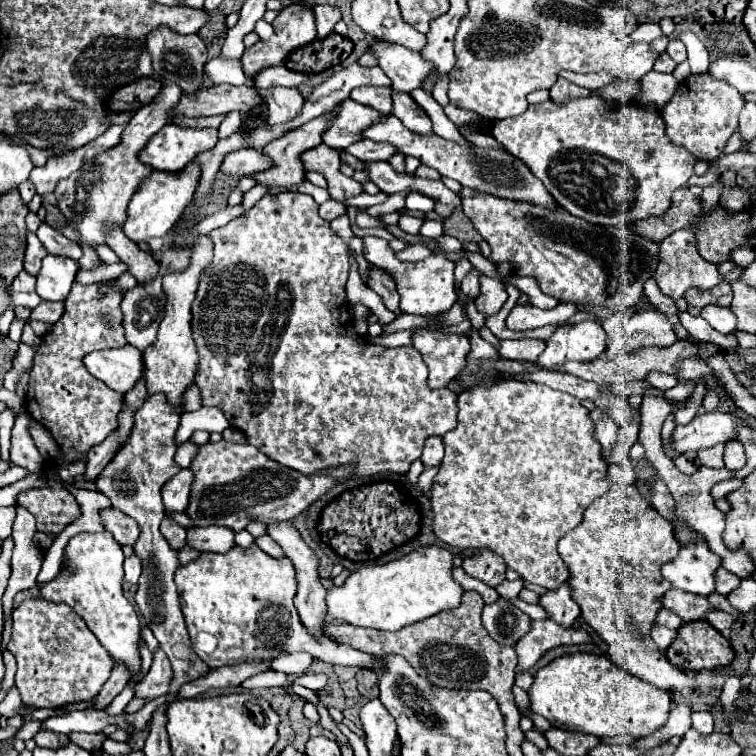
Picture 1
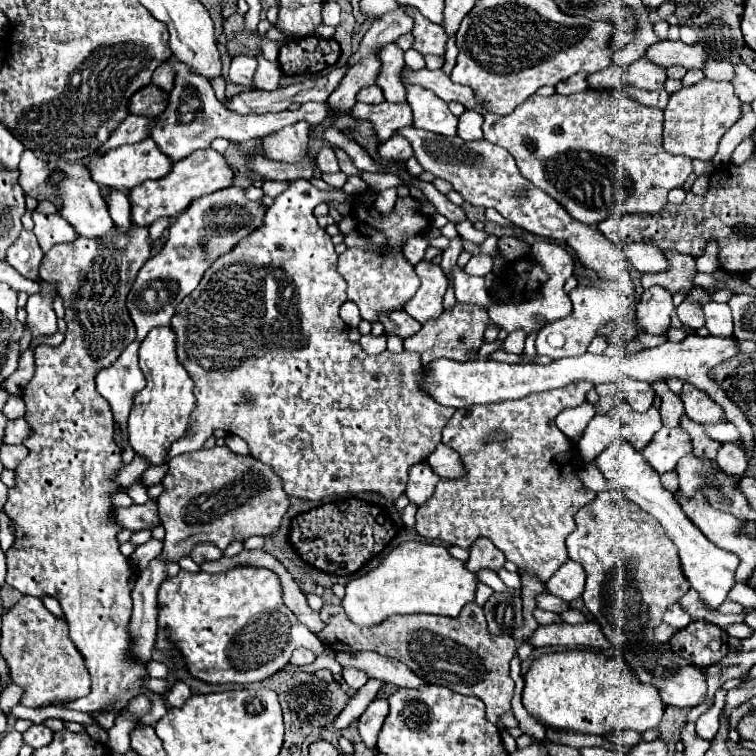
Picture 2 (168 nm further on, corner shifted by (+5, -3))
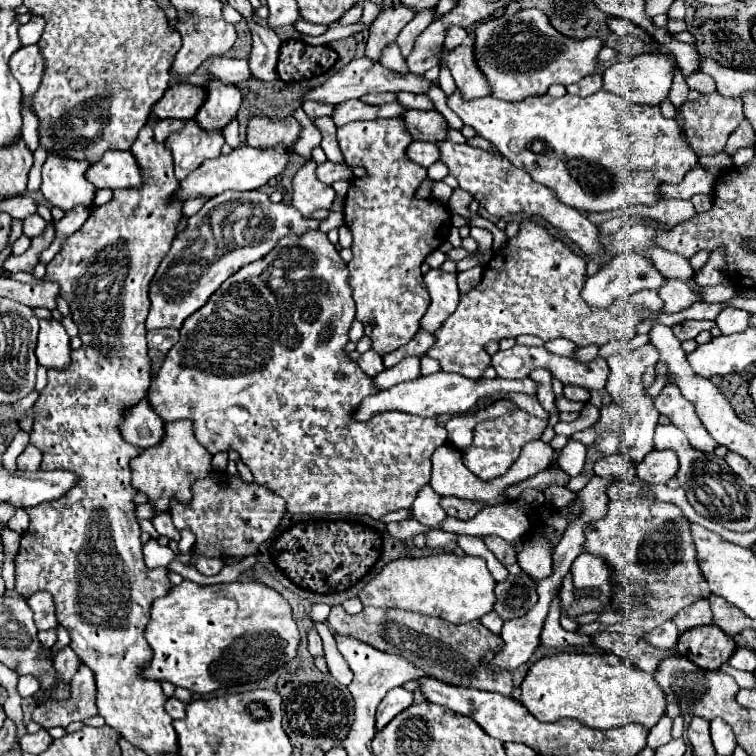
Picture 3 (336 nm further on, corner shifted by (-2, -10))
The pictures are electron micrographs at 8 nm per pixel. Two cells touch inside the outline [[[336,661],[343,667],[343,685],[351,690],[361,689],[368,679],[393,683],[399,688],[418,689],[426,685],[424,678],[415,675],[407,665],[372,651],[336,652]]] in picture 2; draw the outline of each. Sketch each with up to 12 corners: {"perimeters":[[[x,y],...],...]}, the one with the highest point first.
{"perimeters":[[[372,651],[336,652],[343,668],[399,688],[426,685],[401,661]],[[342,670],[343,685],[361,689],[369,679],[365,671]]]}

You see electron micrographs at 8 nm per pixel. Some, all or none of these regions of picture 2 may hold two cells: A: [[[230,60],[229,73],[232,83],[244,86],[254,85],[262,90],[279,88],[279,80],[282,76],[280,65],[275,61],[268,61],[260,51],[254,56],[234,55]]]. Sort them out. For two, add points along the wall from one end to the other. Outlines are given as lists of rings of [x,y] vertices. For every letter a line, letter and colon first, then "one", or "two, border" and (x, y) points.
A: two, border (254, 56), (257, 63), (252, 77), (254, 84)

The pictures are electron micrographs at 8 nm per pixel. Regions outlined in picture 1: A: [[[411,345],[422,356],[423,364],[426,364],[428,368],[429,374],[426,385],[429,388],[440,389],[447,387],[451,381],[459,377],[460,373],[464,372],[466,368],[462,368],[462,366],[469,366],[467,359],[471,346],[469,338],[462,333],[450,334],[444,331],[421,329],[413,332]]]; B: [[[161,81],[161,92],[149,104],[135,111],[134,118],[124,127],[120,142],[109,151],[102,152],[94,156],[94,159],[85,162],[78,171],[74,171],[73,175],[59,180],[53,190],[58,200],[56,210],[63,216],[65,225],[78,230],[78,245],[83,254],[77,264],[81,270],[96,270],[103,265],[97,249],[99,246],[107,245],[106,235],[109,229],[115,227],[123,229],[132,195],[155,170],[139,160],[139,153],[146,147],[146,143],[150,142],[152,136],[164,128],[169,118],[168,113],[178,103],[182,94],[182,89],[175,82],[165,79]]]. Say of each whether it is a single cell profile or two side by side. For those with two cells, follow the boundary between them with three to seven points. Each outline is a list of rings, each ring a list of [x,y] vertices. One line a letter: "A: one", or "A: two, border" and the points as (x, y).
A: one
B: one

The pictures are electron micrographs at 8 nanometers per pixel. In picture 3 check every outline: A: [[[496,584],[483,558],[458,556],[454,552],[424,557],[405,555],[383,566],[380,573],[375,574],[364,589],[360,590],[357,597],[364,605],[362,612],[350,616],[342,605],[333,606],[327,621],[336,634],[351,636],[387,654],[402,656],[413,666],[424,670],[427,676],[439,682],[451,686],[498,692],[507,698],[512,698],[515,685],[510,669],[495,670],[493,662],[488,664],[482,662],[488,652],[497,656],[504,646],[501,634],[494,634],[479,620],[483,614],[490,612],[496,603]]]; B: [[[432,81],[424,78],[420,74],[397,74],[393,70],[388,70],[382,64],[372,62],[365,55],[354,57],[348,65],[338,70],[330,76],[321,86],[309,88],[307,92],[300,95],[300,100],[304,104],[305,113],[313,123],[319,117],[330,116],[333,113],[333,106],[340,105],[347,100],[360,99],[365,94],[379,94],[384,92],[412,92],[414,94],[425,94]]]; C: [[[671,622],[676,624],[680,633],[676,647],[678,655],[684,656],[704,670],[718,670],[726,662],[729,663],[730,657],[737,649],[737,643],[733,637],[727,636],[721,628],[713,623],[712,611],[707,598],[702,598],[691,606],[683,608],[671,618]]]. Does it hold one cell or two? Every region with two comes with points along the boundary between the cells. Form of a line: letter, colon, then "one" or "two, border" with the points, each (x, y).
A: two, border (364, 607), (405, 609), (410, 612), (440, 617), (455, 624), (478, 619)
B: two, border (303, 103), (306, 100), (314, 100), (322, 104), (329, 104), (332, 107)
C: two, border (712, 623), (698, 625), (680, 633)

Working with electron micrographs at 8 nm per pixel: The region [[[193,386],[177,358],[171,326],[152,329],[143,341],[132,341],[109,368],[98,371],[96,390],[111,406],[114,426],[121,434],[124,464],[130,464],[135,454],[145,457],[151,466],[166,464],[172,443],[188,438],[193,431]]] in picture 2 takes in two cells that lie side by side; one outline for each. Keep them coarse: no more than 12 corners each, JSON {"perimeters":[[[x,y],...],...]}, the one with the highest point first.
{"perimeters":[[[171,326],[140,341],[128,443],[149,465],[190,436],[194,383]],[[132,341],[109,368],[96,375],[96,390],[109,402],[121,434],[124,464],[128,417],[146,386],[139,369],[140,342]]]}

